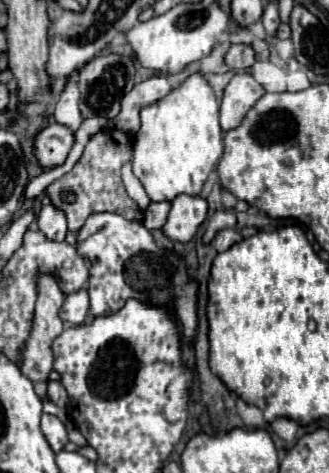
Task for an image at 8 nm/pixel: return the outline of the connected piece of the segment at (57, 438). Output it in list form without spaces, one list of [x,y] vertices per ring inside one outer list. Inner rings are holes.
[[[42,413],[40,427],[42,427],[42,433],[44,433],[46,441],[50,443],[52,451],[54,453],[62,451],[62,447],[68,443],[68,433],[66,433],[66,427],[62,425],[62,421],[58,417],[54,417],[54,415]]]

